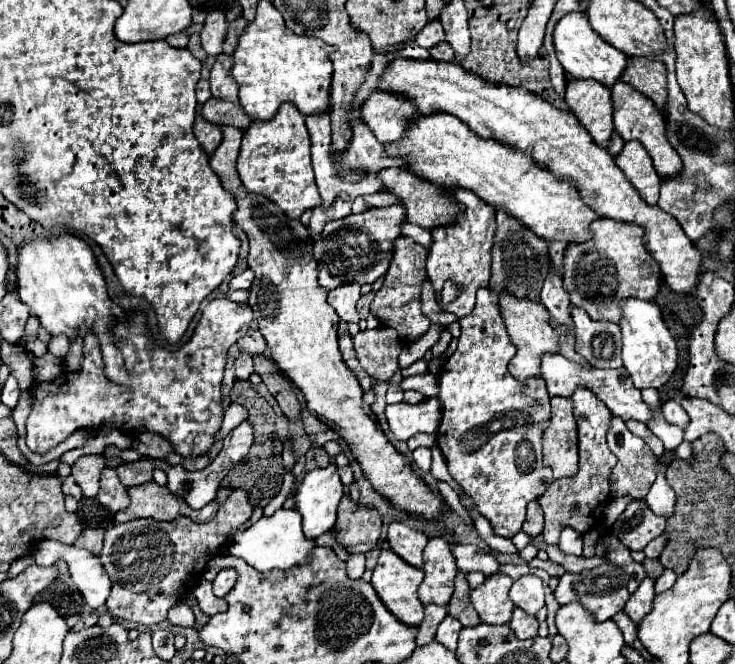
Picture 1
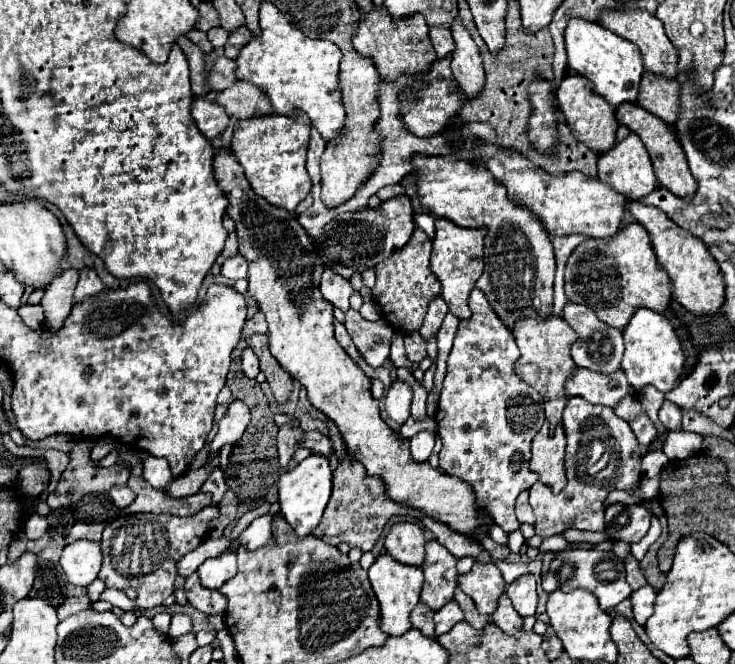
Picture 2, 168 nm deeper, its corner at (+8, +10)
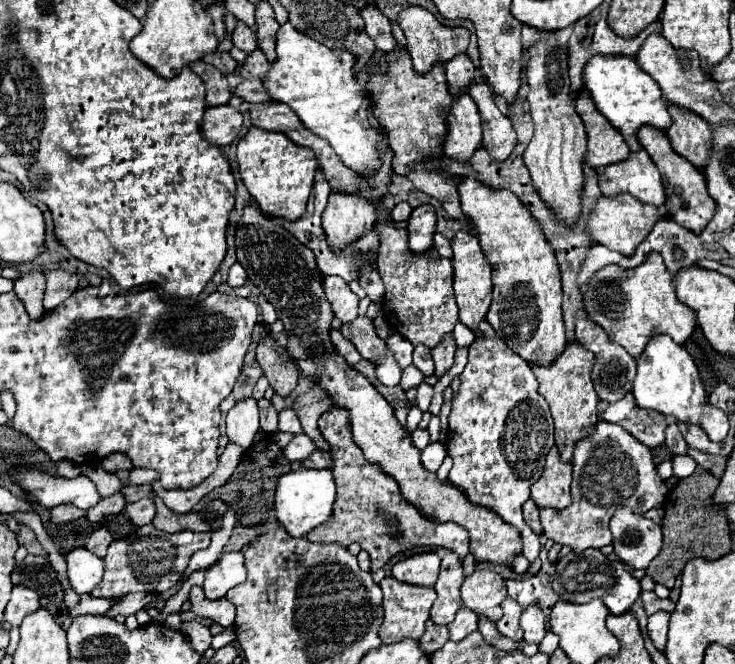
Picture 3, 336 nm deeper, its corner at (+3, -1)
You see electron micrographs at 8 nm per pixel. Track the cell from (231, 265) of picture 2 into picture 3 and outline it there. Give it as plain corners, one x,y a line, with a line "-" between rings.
235,263
235,265
229,269
229,279
227,279
227,283
229,283
231,287
241,287
241,285
245,283
245,269
243,269
239,263

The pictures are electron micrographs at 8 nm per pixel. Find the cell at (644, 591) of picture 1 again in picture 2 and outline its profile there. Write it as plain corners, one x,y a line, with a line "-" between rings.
646,584
646,586
642,586
642,588
638,588
638,590
634,590
634,592
632,592
630,602
632,602
634,620
636,620
638,624
642,624
642,626
646,624
648,616
652,614
654,598
656,598
656,590
654,590
650,584

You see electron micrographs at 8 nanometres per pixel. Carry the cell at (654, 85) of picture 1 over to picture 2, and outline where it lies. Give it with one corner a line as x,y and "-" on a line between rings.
644,72
640,82
638,104
648,112
656,114
658,118
662,118
666,124
674,124
678,112
678,104
676,104
678,90
680,84
676,78

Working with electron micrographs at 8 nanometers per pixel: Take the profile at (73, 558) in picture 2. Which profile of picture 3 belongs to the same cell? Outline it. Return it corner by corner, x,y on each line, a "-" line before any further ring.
85,547
71,549
65,555
65,559
69,567
67,571
69,581
79,595
89,593
103,579
103,561
97,555
93,555
89,549

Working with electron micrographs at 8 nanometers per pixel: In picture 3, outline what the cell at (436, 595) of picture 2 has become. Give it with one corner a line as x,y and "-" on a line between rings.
449,551
441,561
441,573
435,583
437,601
431,609
433,623
447,625
455,619
455,611
463,605
461,595
459,595
463,579
465,579
465,575
463,575
461,559
453,551

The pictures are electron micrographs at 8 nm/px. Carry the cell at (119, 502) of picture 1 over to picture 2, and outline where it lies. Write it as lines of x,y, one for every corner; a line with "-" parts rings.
112,486
110,492
108,492
108,496
112,498
112,502
114,502
118,508
128,506
128,504
136,498
134,492
132,492
128,486

